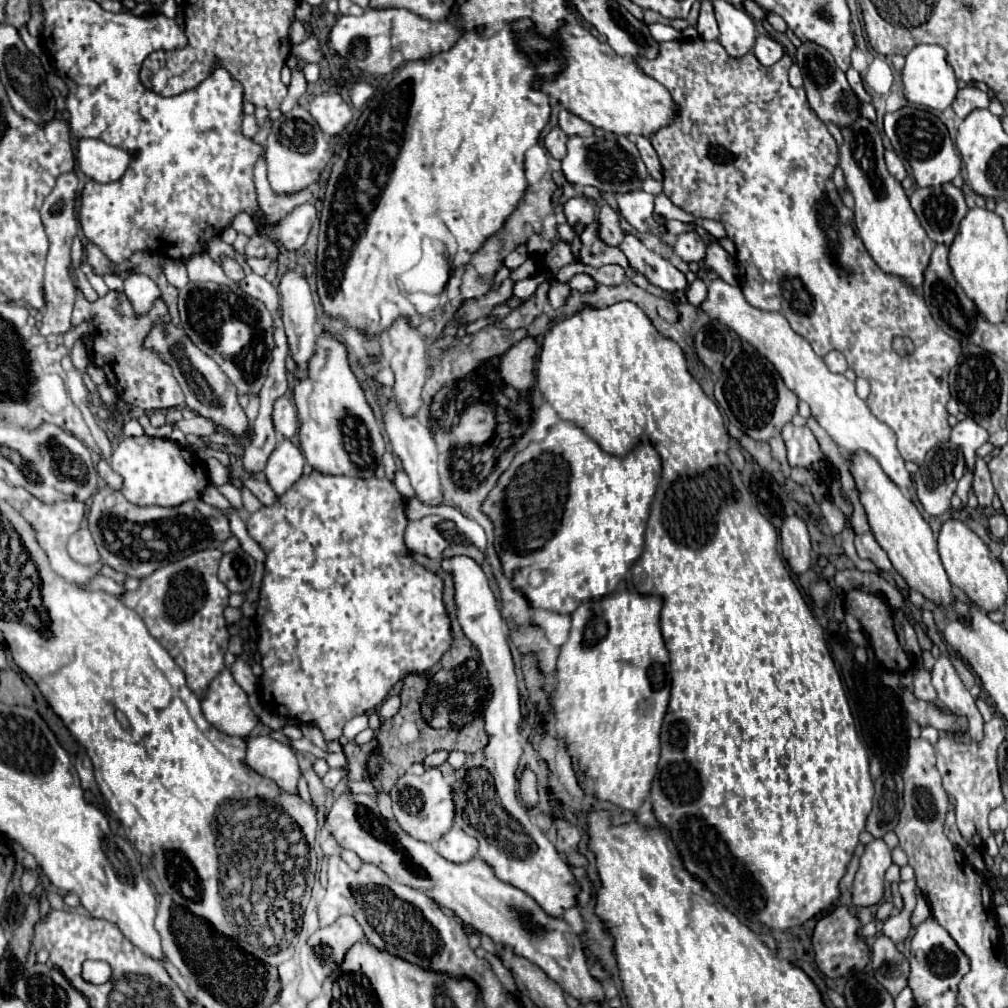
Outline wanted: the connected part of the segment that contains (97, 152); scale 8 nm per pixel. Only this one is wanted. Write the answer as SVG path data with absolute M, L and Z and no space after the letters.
M81 139L75 155L81 171L97 183L119 181L131 161L129 153L99 139Z

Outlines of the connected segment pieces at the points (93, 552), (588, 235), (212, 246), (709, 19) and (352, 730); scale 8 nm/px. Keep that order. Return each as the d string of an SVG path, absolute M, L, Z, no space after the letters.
M83 527L71 535L71 539L67 543L67 551L81 565L95 565L97 561L101 561L97 545L87 527Z
M596 206L595 220L589 227L585 227L579 233L581 239L581 249L579 249L579 261L591 267L601 267L601 265L609 265L609 263L617 263L627 267L627 257L613 245L607 245L601 237L599 237L599 210Z
M213 237L213 239L209 241L207 249L209 249L209 255L211 255L217 263L219 263L219 257L221 257L221 255L231 255L231 257L233 257L233 247L231 247L229 243L225 243L221 237Z
M711 1L701 3L701 13L697 19L697 31L707 41L715 41L719 37L719 27L717 27L717 19L715 19L715 11L713 11Z
M367 715L353 717L353 719L351 719L351 721L345 725L343 735L345 735L349 741L353 741L353 737L355 737L359 731L363 731L363 729L367 729Z

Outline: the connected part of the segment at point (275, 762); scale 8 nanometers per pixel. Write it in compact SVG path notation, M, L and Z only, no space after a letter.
M249 737L247 739L247 765L259 775L273 779L285 793L297 795L297 781L301 769L293 749L273 737Z

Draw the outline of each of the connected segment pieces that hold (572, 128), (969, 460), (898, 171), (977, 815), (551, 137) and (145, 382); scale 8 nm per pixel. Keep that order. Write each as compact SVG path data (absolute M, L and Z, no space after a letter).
M561 109L561 111L559 111L559 127L561 127L569 137L573 137L573 135L591 137L593 131L595 131L595 127L593 127L591 123L587 123L587 121L583 121L581 117L569 113L567 109Z
M967 417L967 419L959 421L953 427L951 441L957 443L963 449L967 469L973 471L973 467L975 467L975 449L981 447L987 441L987 431L981 425L977 425L971 417Z
M885 151L885 161L887 161L887 169L889 169L889 173L891 173L897 181L903 181L905 175L907 175L907 171L905 171L903 161L899 159L899 155L897 155L895 151Z
M993 715L991 721L985 723L985 735L981 741L957 741L953 733L941 733L937 743L933 745L937 755L937 769L943 777L943 789L953 795L955 799L955 815L957 815L957 827L963 835L963 839L973 845L975 849L981 849L985 839L989 839L993 833L989 829L987 817L989 811L999 807L1003 803L1001 783L999 783L999 771L997 771L997 749L1006 737L1007 724L1001 715Z
M553 127L545 137L545 149L555 159L563 159L567 155L567 135L559 127Z
M77 289L77 301L75 301L71 325L77 327L79 323L91 323L93 333L83 337L83 343L85 343L85 349L87 349L91 361L97 363L105 371L109 385L117 391L121 401L141 407L145 411L171 409L171 407L183 405L183 401L185 401L183 391L179 389L175 377L171 375L171 369L167 369L167 365L163 365L163 361L159 361L159 357L155 353L141 349L141 341L143 341L147 329L157 319L163 319L163 321L171 319L169 311L161 299L157 299L147 313L137 315L133 311L131 301L127 299L127 295L123 291L121 293L109 291L105 297L99 297L97 301L87 301L83 291Z

